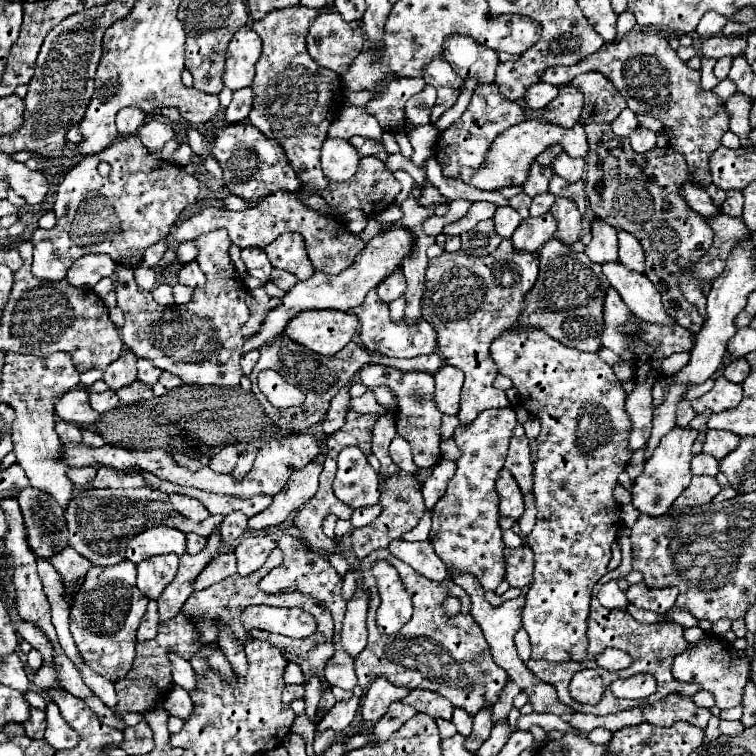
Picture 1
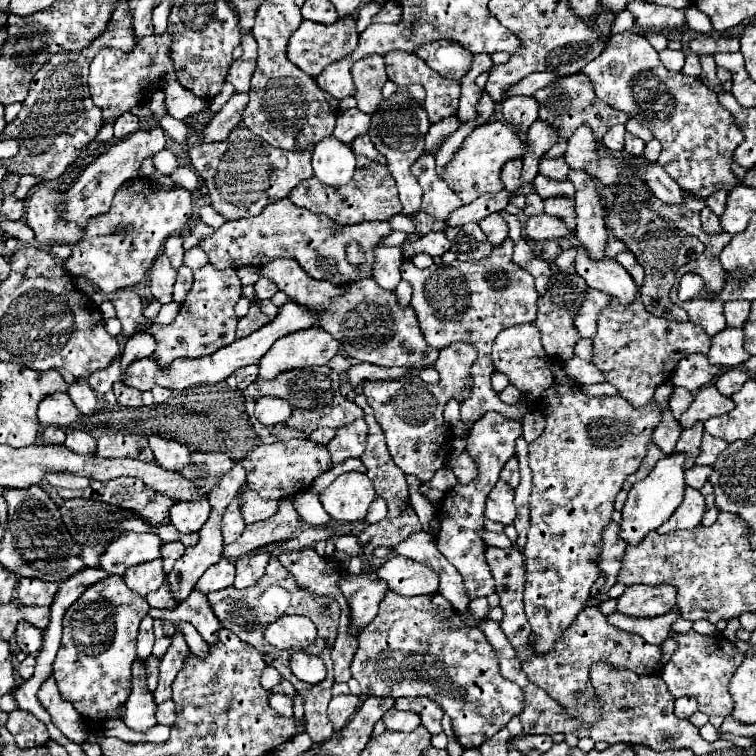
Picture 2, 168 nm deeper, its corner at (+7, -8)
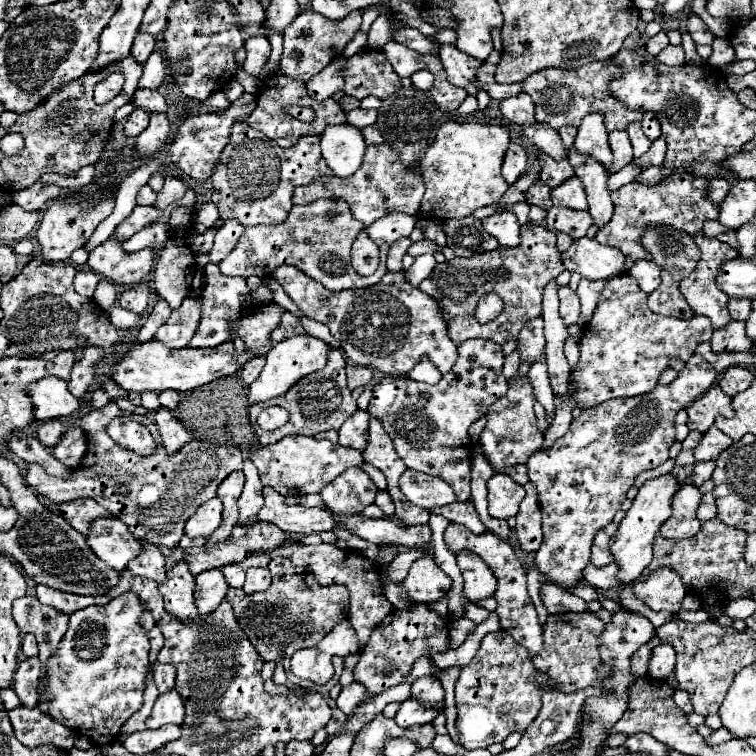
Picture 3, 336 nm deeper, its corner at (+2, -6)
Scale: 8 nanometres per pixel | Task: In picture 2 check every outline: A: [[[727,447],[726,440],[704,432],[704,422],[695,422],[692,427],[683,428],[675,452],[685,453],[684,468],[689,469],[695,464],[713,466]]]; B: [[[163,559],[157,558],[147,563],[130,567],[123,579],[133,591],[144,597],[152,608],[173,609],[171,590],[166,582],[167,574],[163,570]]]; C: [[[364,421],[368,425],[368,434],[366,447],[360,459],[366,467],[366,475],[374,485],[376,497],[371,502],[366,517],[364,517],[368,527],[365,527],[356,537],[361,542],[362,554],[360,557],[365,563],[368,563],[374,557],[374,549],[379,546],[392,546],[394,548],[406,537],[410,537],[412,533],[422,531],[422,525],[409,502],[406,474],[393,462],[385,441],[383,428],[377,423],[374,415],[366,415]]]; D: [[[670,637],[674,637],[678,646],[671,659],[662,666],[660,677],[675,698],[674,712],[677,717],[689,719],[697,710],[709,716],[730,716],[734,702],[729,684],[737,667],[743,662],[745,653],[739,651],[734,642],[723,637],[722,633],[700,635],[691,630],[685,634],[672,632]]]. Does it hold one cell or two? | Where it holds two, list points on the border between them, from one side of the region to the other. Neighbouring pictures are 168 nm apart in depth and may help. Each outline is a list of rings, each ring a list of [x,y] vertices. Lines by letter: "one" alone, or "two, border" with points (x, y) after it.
A: two, border (703, 431), (699, 451), (694, 459), (695, 463)
B: two, border (165, 582), (155, 590), (152, 590), (144, 598)
C: two, border (376, 496), (379, 496), (384, 501), (387, 507), (387, 514), (377, 522), (368, 525)
D: two, border (675, 698), (684, 695), (692, 696), (696, 700), (698, 709)

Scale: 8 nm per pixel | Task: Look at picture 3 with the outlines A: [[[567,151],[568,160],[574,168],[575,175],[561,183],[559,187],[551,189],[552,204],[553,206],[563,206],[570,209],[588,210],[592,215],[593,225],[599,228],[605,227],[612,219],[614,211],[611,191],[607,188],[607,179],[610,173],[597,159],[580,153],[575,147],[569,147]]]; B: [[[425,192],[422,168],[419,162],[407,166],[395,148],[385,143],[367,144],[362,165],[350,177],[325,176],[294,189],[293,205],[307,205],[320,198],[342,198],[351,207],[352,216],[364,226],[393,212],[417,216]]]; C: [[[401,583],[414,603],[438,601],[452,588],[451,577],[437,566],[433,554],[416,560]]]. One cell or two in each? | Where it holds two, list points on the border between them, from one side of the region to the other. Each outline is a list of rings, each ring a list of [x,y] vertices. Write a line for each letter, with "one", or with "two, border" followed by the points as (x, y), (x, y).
A: two, border (575, 175), (582, 184), (588, 209)
B: one
C: one

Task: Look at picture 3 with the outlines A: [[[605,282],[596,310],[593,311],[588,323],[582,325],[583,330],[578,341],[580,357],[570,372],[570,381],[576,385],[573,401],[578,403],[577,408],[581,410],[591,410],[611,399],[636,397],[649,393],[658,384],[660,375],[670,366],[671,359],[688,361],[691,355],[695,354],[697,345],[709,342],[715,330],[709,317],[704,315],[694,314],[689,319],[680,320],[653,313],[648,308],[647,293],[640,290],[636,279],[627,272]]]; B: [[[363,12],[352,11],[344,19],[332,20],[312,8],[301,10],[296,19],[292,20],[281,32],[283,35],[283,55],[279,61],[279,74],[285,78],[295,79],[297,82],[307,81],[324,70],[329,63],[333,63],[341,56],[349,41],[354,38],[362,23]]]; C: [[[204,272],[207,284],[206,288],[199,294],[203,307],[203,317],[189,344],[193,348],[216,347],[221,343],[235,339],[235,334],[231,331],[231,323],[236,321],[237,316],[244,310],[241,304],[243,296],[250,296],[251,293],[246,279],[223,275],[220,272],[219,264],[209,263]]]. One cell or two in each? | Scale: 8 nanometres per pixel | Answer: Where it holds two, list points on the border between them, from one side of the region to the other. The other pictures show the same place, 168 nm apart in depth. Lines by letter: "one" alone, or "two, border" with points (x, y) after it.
A: one
B: one
C: one

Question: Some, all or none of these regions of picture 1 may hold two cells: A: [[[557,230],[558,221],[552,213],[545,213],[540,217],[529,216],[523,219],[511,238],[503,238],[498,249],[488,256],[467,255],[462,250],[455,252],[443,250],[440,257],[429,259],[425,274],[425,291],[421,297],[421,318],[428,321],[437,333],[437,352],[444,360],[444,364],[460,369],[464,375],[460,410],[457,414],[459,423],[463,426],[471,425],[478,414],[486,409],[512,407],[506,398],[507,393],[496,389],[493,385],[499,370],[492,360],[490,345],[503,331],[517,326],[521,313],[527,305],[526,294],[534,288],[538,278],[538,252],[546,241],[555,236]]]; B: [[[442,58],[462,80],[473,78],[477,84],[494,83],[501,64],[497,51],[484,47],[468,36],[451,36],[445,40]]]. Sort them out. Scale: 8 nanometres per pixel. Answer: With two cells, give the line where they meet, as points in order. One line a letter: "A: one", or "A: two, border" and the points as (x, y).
A: two, border (511, 238), (513, 245), (517, 249), (537, 253)
B: one

